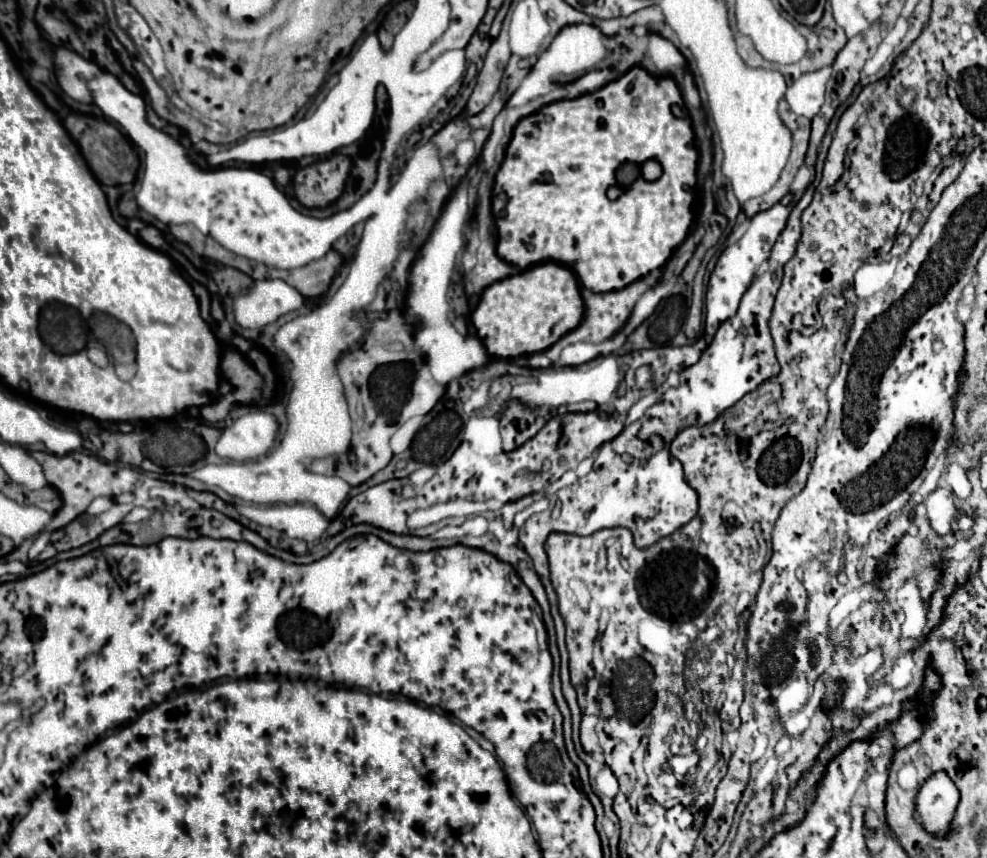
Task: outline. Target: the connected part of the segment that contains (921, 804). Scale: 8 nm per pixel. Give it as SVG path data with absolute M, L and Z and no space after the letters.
M935 771L917 791L915 821L933 837L947 837L959 807L959 789L947 771Z

